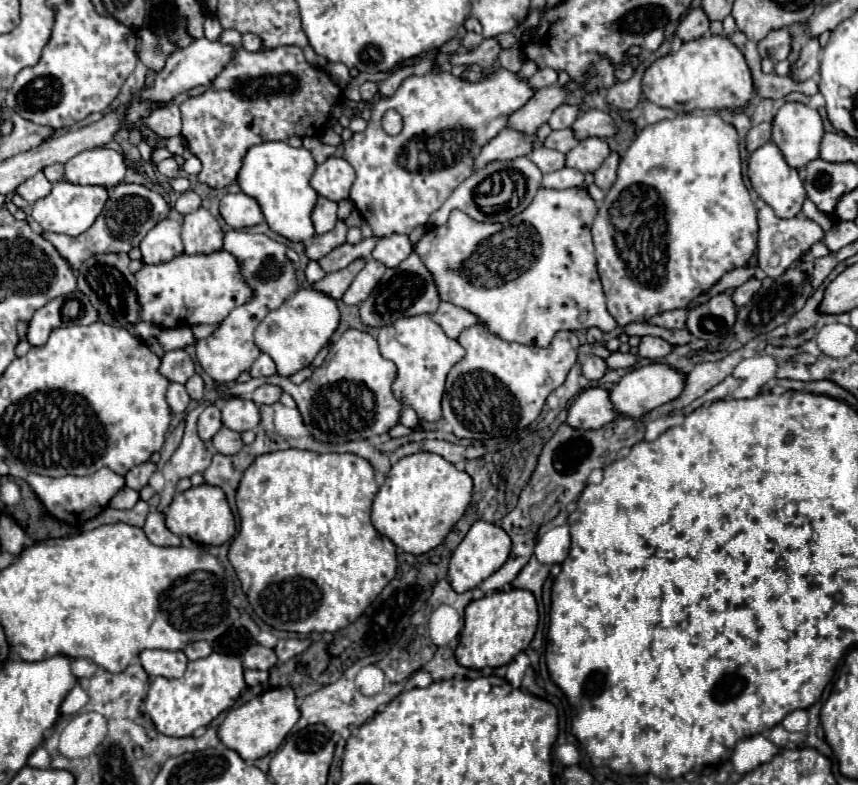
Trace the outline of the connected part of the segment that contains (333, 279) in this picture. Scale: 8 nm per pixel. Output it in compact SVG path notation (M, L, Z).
M356 259L356 261L350 263L346 269L336 271L336 273L328 273L324 279L316 281L316 283L312 285L312 289L320 291L320 293L324 293L324 295L328 295L328 297L332 297L334 301L342 299L344 291L350 287L352 279L354 279L354 277L358 275L358 271L362 269L362 263L366 263L366 261L364 261L364 259Z

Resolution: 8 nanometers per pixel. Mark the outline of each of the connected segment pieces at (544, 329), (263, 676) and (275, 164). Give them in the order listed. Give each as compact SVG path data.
M540 187L534 201L508 223L480 223L464 211L454 209L444 225L426 229L414 251L434 275L442 301L474 311L474 315L478 315L478 319L504 341L550 347L554 333L562 329L578 331L598 327L608 333L618 327L614 317L606 311L602 283L596 271L596 255L590 235L594 215L596 203L586 187L562 191Z
M244 671L244 677L246 677L246 685L248 687L254 687L254 685L262 685L268 681L268 673L266 671Z
M268 141L248 149L244 165L238 173L238 183L244 185L244 193L254 197L264 213L270 229L294 243L306 243L314 237L312 209L316 205L318 193L310 187L310 177L316 169L316 163L308 149L290 147L284 141Z

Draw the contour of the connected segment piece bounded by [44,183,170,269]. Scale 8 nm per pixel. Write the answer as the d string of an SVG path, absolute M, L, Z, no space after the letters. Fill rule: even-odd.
M120 183L112 189L112 193L106 201L106 207L102 209L102 215L98 215L98 219L94 221L90 231L84 231L78 237L68 237L68 235L58 235L58 233L44 233L44 237L54 243L54 247L60 251L60 255L64 259L68 259L74 269L78 269L82 265L82 261L86 261L90 255L94 255L94 251L128 253L132 247L138 247L142 237L156 223L160 223L162 219L168 217L168 211L170 211L170 205L166 203L166 199L160 193L156 193L144 185Z

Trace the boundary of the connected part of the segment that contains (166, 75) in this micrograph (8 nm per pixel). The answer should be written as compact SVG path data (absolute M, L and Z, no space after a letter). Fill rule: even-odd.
M206 37L194 41L192 45L188 47L182 47L182 49L176 49L168 61L166 61L166 67L156 75L156 81L154 81L154 87L144 91L140 99L158 99L158 101L170 101L174 97L178 97L180 93L192 89L192 87L198 87L198 85L210 85L214 81L214 77L230 63L230 59L234 57L234 47L232 45L226 45L222 43L220 39L218 41L208 41Z

